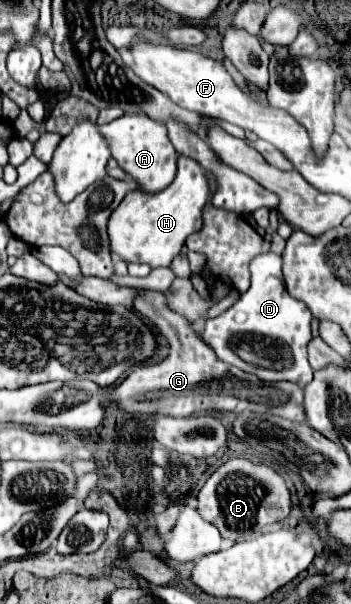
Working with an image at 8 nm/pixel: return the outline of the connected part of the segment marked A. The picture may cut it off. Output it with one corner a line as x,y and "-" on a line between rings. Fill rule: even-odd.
126,113
108,125
98,125
98,131
108,139
112,157
138,183
142,191
158,193
172,183
176,175
178,153
168,139
164,123
154,121
144,113

